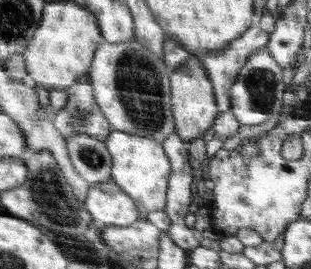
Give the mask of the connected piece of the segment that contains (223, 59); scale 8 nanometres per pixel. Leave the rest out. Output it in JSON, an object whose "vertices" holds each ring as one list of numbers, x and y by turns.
{"vertices":[[255,24,252,29,233,41,226,49,197,54,197,58,205,66,208,77,215,90,217,106,221,112,231,107,230,90,235,84,240,68,247,63,249,56,267,48,269,34]]}

